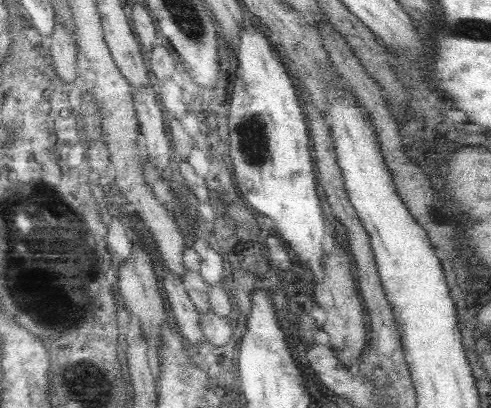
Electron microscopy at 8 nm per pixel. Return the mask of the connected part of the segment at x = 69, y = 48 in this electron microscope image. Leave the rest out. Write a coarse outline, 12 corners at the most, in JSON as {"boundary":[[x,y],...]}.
{"boundary":[[57,18],[46,45],[55,73],[69,83],[75,75],[76,47]]}

